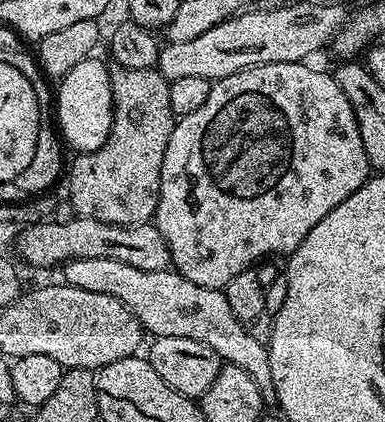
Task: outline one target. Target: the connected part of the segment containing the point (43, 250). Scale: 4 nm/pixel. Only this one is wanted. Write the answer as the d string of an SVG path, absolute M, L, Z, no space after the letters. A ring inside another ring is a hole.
M71 216L71 221L51 219L23 228L22 257L30 265L38 269L60 267L65 261L72 259L116 259L120 263L128 263L132 267L140 267L140 271L156 271L165 269L171 264L170 249L166 245L164 235L153 223L145 225L109 225L91 217Z

